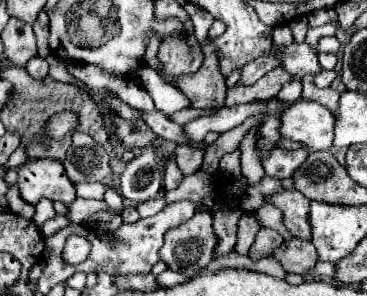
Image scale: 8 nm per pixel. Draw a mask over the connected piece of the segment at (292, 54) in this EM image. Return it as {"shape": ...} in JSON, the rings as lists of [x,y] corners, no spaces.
{"shape":[[[294,43],[294,45],[282,47],[278,49],[276,55],[280,59],[280,67],[292,75],[304,77],[307,74],[317,75],[322,71],[321,66],[318,65],[316,53],[306,43]]]}

